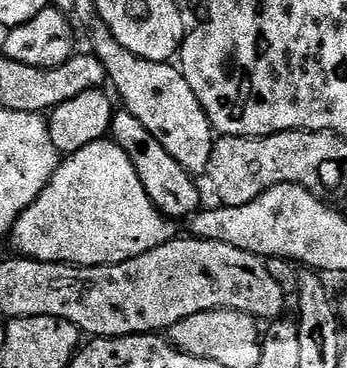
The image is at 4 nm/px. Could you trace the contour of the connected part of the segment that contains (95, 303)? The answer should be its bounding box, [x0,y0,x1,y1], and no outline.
[16,236,285,338]

